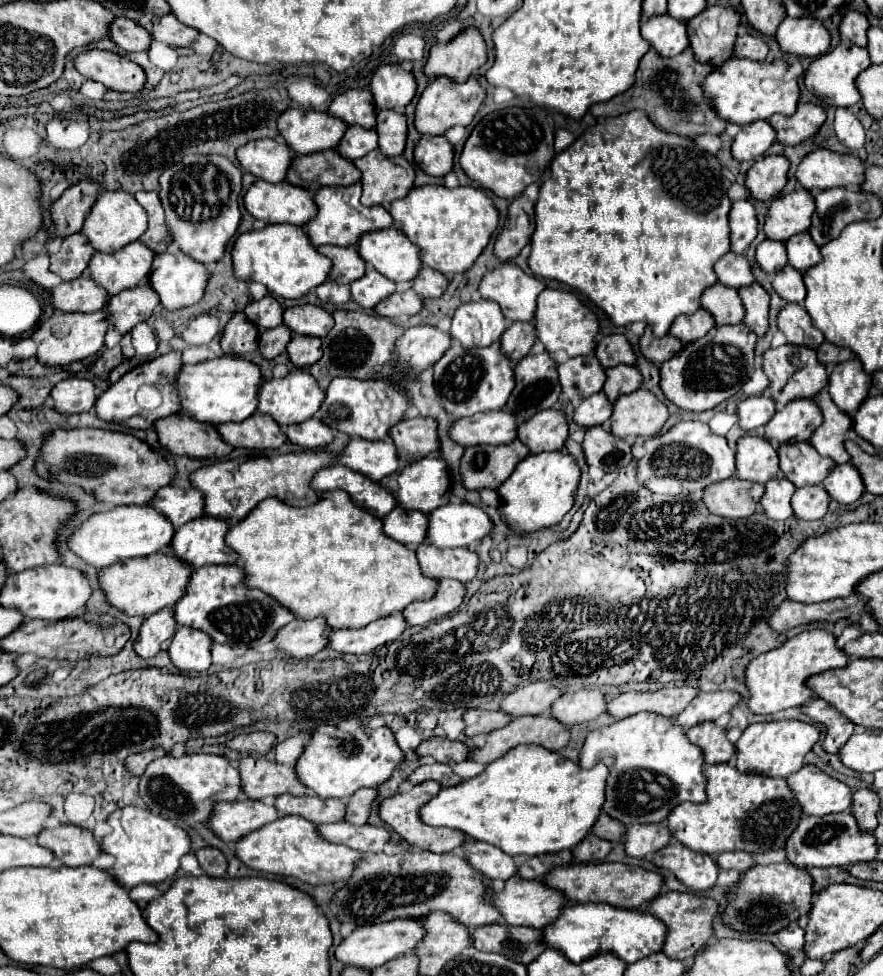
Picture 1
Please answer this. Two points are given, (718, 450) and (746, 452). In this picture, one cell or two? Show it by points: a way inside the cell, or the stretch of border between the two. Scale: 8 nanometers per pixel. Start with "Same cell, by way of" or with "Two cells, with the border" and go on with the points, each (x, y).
Two cells, with the border (734, 449), (736, 458), (736, 470), (734, 475)

